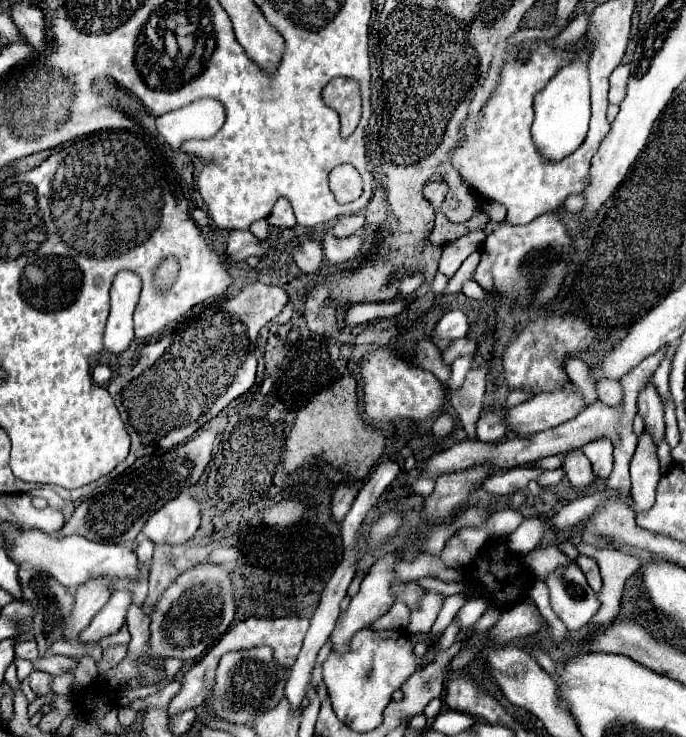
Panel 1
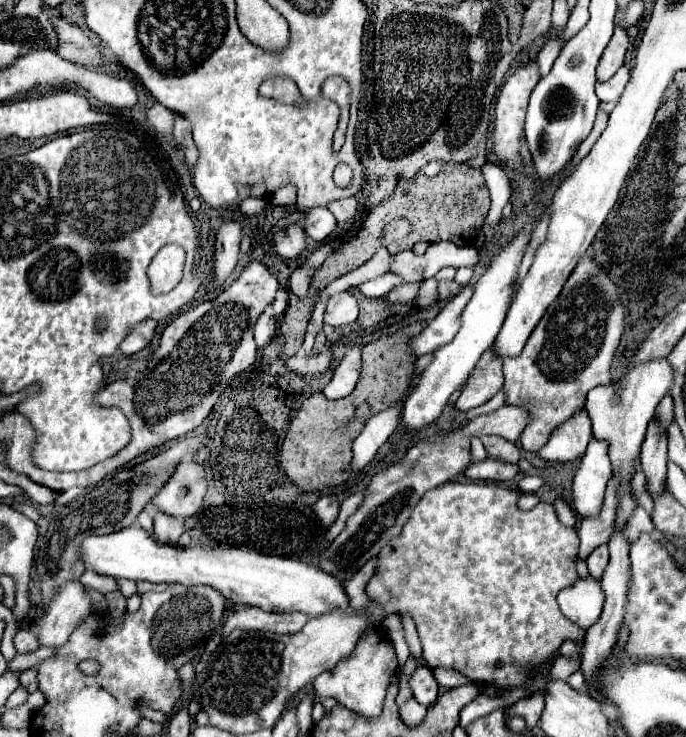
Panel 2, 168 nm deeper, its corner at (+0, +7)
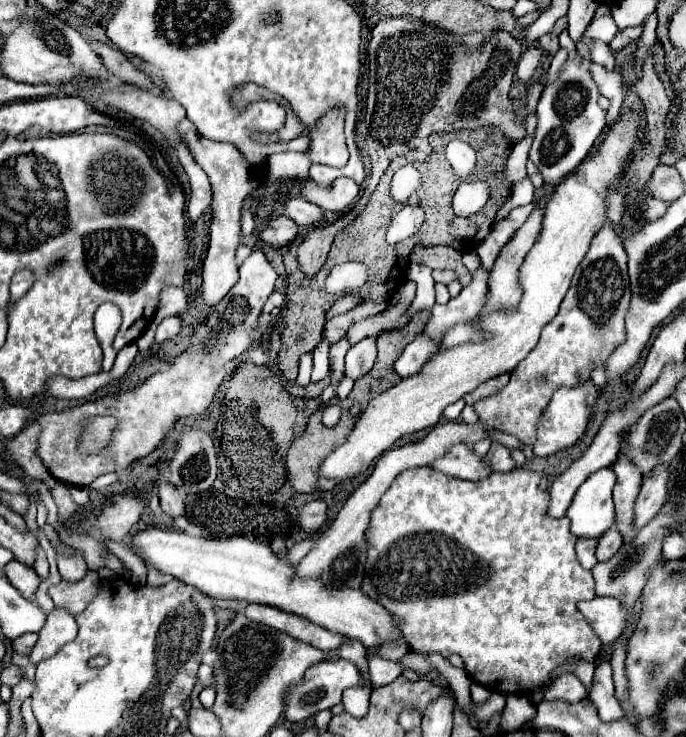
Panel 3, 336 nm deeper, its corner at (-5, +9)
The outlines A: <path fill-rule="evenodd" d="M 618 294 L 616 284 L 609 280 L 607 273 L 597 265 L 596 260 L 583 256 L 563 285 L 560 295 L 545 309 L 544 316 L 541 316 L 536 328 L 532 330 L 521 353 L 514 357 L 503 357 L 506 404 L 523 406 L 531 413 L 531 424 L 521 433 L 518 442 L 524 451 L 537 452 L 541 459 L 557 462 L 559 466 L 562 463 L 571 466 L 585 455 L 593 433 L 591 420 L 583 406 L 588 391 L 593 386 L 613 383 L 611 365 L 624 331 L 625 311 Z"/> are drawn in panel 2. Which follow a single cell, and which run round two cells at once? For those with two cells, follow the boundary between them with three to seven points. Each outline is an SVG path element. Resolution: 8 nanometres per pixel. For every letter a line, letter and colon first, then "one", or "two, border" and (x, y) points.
A: two, border (582, 408), (580, 407), (559, 424), (536, 451)

